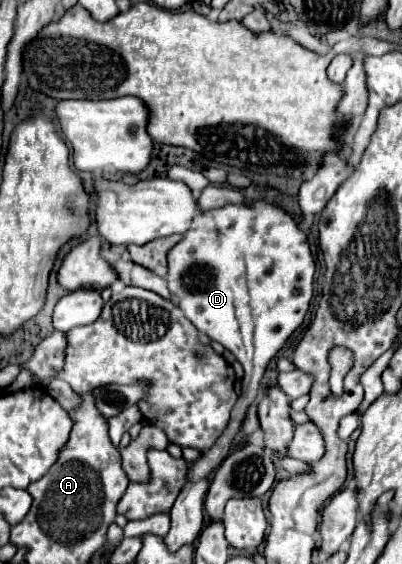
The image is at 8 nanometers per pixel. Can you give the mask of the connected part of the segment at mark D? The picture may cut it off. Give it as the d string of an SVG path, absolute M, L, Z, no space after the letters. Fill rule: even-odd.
M255 202L249 206L223 206L221 210L203 212L201 218L195 218L193 228L183 234L183 240L173 250L169 250L167 258L169 258L169 274L167 274L169 292L175 296L177 306L183 310L185 318L191 320L199 332L205 332L211 340L217 340L227 350L231 350L245 370L241 396L231 410L231 422L219 436L219 440L213 444L213 448L209 448L189 468L187 478L197 480L211 476L213 470L217 470L223 458L231 452L231 446L241 430L249 406L255 404L259 398L261 378L265 374L269 360L279 352L285 340L303 322L313 296L315 262L311 258L305 232L297 228L295 220L287 212L267 202Z

